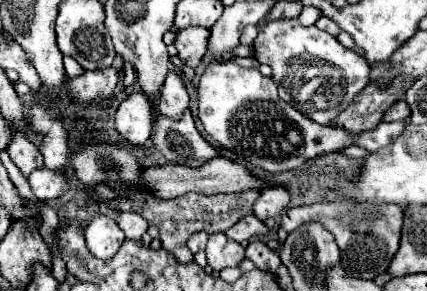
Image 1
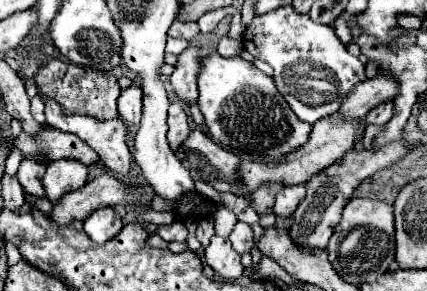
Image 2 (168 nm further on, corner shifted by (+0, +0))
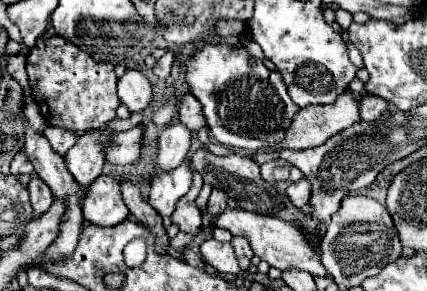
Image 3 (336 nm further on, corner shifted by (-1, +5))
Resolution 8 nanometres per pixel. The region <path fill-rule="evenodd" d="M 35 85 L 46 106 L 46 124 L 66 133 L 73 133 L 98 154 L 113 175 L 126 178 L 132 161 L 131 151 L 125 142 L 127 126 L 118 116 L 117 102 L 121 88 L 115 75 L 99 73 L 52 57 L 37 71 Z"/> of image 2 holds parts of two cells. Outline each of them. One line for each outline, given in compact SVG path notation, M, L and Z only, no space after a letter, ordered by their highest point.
M52 57L37 71L35 85L41 94L46 94L60 103L67 115L95 117L100 121L119 118L117 110L121 88L115 75L99 73L63 60Z
M39 94L44 101L46 106L46 124L49 127L66 133L73 133L79 139L82 139L88 147L93 151L96 151L98 154L99 160L104 163L110 172L113 175L119 176L119 178L126 178L130 170L130 165L132 161L131 151L129 151L128 146L125 142L125 135L127 133L127 126L124 126L124 123L121 122L120 118L110 119L107 121L100 121L95 117L81 116L81 115L67 115L67 112L64 112L64 109L52 97L48 97L46 94Z

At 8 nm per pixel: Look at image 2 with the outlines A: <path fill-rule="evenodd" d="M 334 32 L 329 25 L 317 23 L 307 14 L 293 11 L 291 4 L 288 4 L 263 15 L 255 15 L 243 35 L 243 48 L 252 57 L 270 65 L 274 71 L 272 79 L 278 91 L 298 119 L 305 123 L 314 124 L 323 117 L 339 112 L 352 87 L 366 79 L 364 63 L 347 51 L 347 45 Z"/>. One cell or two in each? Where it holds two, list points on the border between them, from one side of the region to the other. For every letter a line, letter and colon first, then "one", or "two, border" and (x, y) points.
A: one

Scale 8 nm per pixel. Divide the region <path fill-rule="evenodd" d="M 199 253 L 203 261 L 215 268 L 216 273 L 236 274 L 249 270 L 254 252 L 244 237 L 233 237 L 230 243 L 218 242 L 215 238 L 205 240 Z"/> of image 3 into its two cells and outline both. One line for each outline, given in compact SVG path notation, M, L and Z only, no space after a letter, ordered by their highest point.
M233 237L230 244L233 246L235 257L237 257L240 266L240 271L249 270L249 264L251 264L251 258L253 258L254 255L249 241L244 237Z
M215 238L205 240L200 245L199 253L203 261L215 268L216 273L236 274L241 272L230 243L218 242Z

